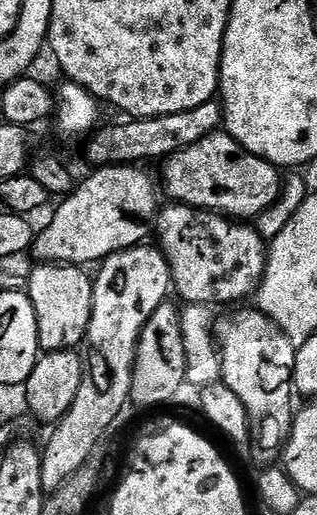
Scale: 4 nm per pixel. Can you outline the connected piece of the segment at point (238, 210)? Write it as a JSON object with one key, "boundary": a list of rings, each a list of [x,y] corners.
{"boundary":[[[224,132],[209,134],[203,140],[191,144],[189,148],[175,152],[164,159],[162,166],[165,167],[159,173],[159,178],[163,183],[164,193],[166,190],[173,197],[170,199],[174,203],[194,206],[196,210],[209,210],[212,214],[224,214],[234,220],[256,219],[265,209],[271,208],[281,194],[282,171],[267,160],[247,152],[247,148],[243,148],[231,135]]]}

